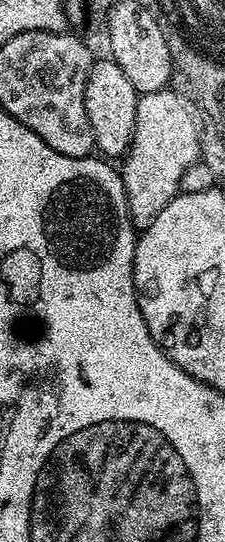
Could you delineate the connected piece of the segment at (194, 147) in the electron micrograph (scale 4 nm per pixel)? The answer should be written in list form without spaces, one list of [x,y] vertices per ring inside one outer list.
[[[162,90],[138,95],[135,130],[129,150],[119,164],[129,216],[138,230],[144,230],[155,214],[178,196],[183,170],[201,155],[198,121],[193,121],[192,111],[182,105],[181,96],[174,92]]]

